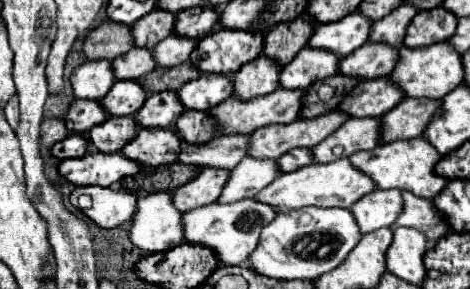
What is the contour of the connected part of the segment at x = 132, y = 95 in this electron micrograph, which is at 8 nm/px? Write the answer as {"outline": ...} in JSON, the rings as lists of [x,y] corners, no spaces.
{"outline":[[[116,81],[112,89],[100,99],[102,109],[112,117],[134,115],[146,99],[146,91],[136,81]]]}

